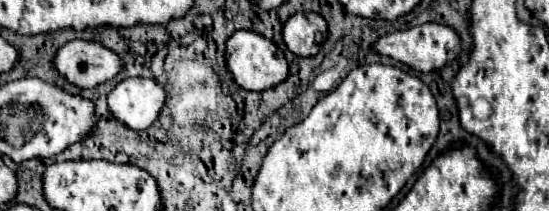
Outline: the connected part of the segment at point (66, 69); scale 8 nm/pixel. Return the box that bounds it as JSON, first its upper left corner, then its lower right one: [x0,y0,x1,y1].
[54,39,124,89]

